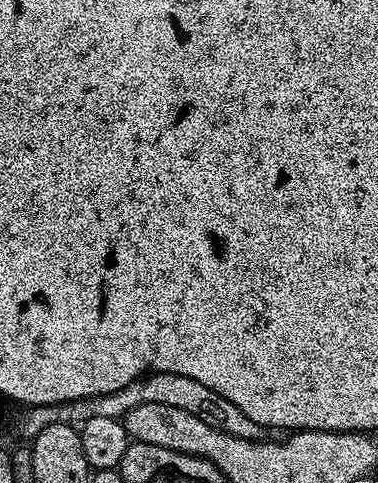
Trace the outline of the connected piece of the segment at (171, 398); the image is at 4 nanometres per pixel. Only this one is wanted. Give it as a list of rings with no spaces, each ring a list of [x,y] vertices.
[[[150,372],[122,390],[105,396],[91,396],[89,400],[79,401],[78,408],[84,411],[85,417],[101,416],[120,420],[130,410],[150,402],[162,402],[166,406],[174,406],[178,410],[187,410],[188,413],[194,414],[194,418],[202,418],[202,422],[206,422],[226,434],[232,434],[234,438],[259,440],[262,436],[261,426],[258,422],[254,422],[254,418],[246,418],[246,414],[242,414],[242,410],[238,410],[238,406],[234,406],[234,402],[222,398],[222,394],[214,394],[214,390],[210,390],[210,386],[202,386],[202,382],[194,382],[194,378],[186,378],[186,374]]]

